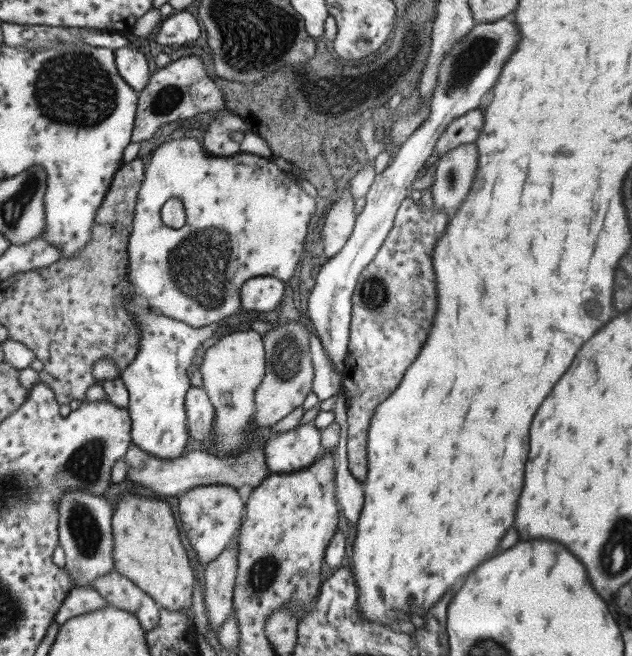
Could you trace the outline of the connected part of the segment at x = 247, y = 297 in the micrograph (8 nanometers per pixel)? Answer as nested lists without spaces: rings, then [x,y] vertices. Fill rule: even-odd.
[[[253,277],[245,280],[239,290],[241,308],[245,311],[258,310],[268,316],[275,312],[275,307],[283,298],[283,281],[270,277]]]

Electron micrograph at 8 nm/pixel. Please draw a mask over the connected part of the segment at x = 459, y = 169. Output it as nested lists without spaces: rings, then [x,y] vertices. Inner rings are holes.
[[[473,143],[461,144],[435,158],[435,180],[430,186],[437,212],[451,216],[469,192],[477,171],[477,148]]]

